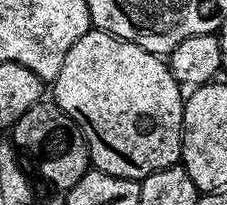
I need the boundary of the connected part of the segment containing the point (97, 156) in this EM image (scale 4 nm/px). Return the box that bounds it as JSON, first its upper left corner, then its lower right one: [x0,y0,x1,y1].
[54,29,186,181]

